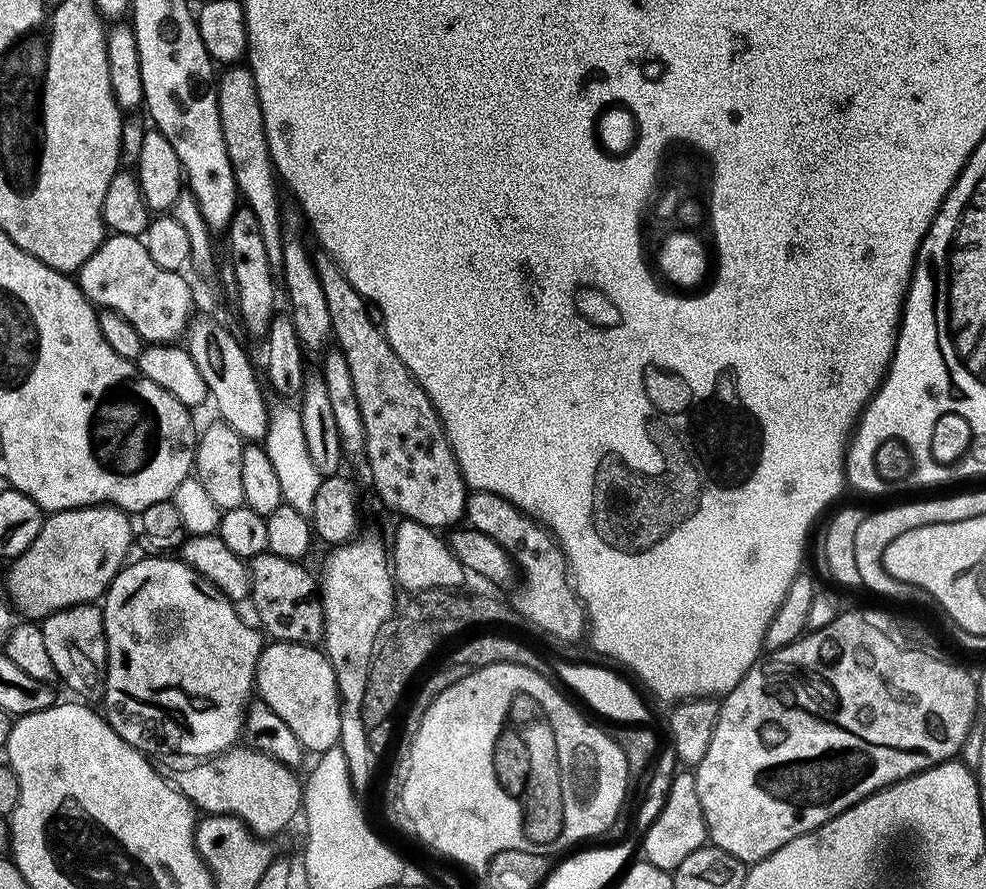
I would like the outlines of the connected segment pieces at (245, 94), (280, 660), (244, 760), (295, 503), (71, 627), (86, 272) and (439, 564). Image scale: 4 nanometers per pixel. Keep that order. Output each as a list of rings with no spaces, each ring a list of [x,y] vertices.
[[[228,66],[221,72],[224,73],[219,73],[216,97],[227,156],[235,170],[237,191],[258,220],[259,233],[262,234],[265,243],[272,277],[280,280],[283,279],[285,270],[282,203],[280,204],[277,196],[278,178],[272,164],[272,156],[269,154],[268,139],[264,133],[264,115],[258,90],[252,77],[252,70],[247,66]]]
[[[278,640],[260,649],[255,691],[259,699],[290,726],[304,750],[321,754],[340,742],[340,695],[334,670],[319,647]]]
[[[233,746],[218,756],[201,759],[199,762],[192,762],[189,768],[176,772],[170,776],[171,783],[185,796],[192,807],[204,814],[213,816],[237,816],[251,832],[261,838],[273,838],[282,831],[292,819],[296,812],[302,808],[302,782],[296,778],[296,772],[291,767],[267,756],[257,749],[249,746]]]
[[[274,398],[268,404],[268,428],[263,448],[280,483],[281,499],[304,515],[311,515],[318,486],[324,477],[319,474],[306,446],[306,437],[302,429],[300,408],[289,400]]]
[[[95,603],[75,604],[73,608],[64,608],[52,616],[44,617],[42,627],[46,650],[52,652],[56,676],[64,679],[80,695],[77,697],[88,702],[99,701],[104,695],[104,674],[107,670],[103,611]]]
[[[109,235],[79,270],[84,296],[97,309],[117,312],[148,344],[176,344],[194,316],[192,290],[179,271],[168,271],[150,258],[143,239]]]
[[[401,519],[399,523],[392,544],[390,540],[390,567],[395,583],[410,593],[428,594],[441,586],[449,590],[458,589],[466,577],[466,569],[458,562],[451,548],[445,546],[445,537],[439,531],[413,520]]]

